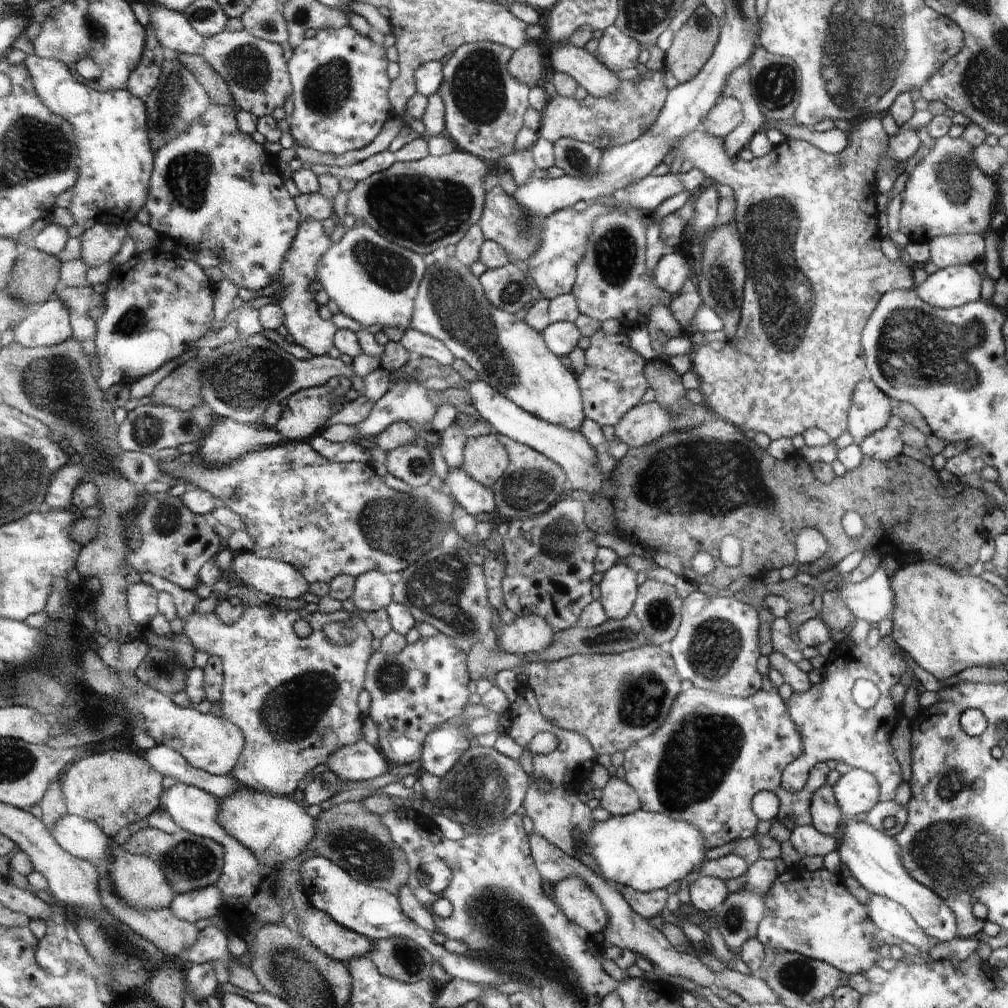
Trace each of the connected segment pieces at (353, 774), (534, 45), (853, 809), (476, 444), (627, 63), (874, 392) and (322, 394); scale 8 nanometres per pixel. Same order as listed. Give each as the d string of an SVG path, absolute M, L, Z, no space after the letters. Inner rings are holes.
M358 740L334 754L325 769L345 780L365 782L388 773L389 764L378 746Z
M530 41L526 47L513 50L514 55L509 61L509 72L516 76L522 84L529 88L542 85L542 69L544 68L543 49L539 42Z
M862 769L850 770L833 786L833 794L841 813L848 818L871 811L880 801L880 782Z
M495 433L467 440L464 446L462 472L480 486L492 488L505 475L509 465L506 449L498 442Z
M615 25L608 26L598 41L595 57L610 72L616 73L616 70L636 66L640 54L639 43L634 38L622 34Z
M862 380L862 384L856 386L848 415L848 430L854 444L859 446L864 438L887 426L893 403L870 380Z
M327 385L294 392L282 404L277 431L285 441L307 441L326 424L326 420L338 413L344 402L335 399Z

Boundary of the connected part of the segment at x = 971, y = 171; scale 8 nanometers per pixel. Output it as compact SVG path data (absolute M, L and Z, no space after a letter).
M945 135L935 140L930 152L910 173L899 213L899 231L905 234L910 242L929 244L932 239L940 236L964 235L968 232L987 235L990 232L990 222L992 222L992 214L994 214L998 188L992 182L990 175L978 170L976 162L972 158L972 148L962 137L954 138Z

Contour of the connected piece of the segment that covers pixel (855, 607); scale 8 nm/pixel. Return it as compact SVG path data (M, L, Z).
M880 567L866 580L857 584L846 582L838 591L851 614L870 625L890 618L895 611L895 595L890 580Z

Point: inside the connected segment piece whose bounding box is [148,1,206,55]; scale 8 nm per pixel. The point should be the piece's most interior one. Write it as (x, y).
(175, 31)

